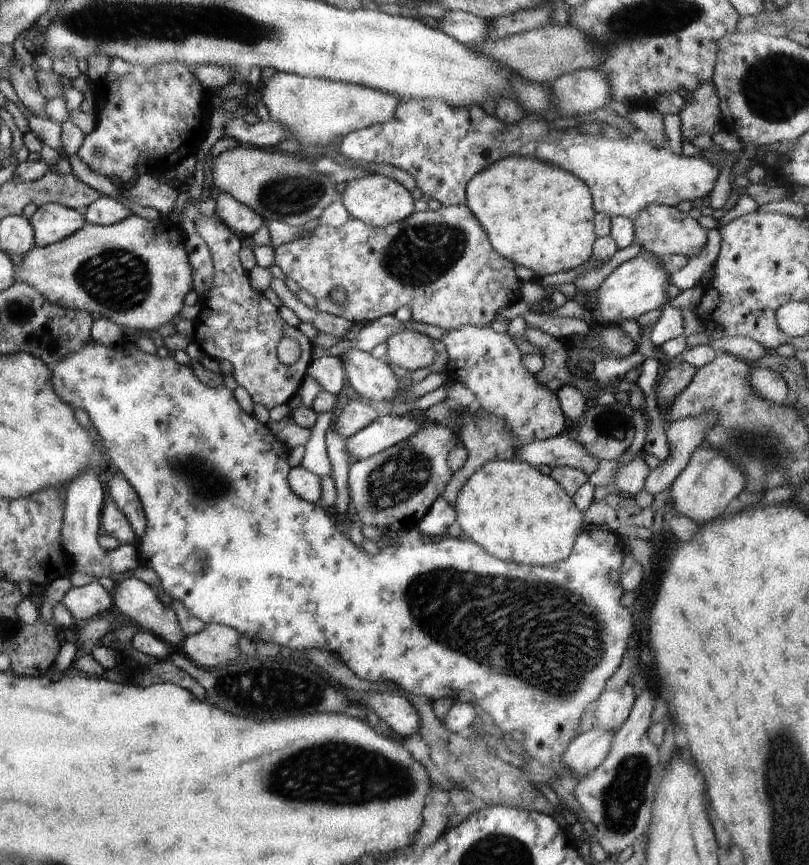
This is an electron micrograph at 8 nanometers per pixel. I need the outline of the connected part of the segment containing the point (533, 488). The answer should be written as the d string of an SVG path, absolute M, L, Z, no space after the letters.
M490 460L474 471L462 486L456 503L456 522L464 537L484 548L496 559L532 567L548 567L567 560L577 535L583 530L582 513L568 494L550 477L523 461Z

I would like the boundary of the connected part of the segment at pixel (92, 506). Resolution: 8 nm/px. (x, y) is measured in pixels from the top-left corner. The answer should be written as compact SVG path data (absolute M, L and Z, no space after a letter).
M86 470L78 474L70 484L66 484L67 500L64 506L62 526L62 548L68 554L73 573L82 572L96 577L109 577L112 574L130 574L140 565L136 544L121 545L116 550L105 551L99 546L101 534L100 510L104 506L104 488L97 470Z

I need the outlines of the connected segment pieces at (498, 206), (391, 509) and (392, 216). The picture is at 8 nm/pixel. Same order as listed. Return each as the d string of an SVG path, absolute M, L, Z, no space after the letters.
M508 156L479 171L466 184L465 192L466 204L484 228L492 248L512 264L533 270L542 277L576 270L591 258L596 238L592 194L588 186L584 186L584 182L570 172L536 158Z
M428 420L410 438L368 459L353 461L348 468L348 495L350 510L357 525L362 529L372 529L376 526L384 528L387 532L417 528L434 504L434 500L444 493L454 476L455 472L448 467L448 455L458 443L459 437L451 425Z
M383 175L364 176L360 180L347 182L346 191L340 202L350 214L351 219L357 219L372 227L385 228L386 226L407 220L414 214L415 201L402 184Z

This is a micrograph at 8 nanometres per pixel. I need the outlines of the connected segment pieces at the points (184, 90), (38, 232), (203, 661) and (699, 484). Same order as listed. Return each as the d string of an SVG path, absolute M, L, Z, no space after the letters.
M112 57L106 76L94 83L93 93L95 127L91 133L85 135L77 155L92 171L111 179L114 183L123 185L141 171L162 172L174 169L189 156L192 148L197 147L207 136L206 122L202 120L206 120L207 115L210 116L205 103L208 95L186 65L158 63L144 68L120 57Z
M47 203L38 207L29 220L38 247L57 244L80 231L86 223L82 214L59 203Z
M211 623L204 626L197 634L185 638L183 642L184 655L193 664L201 668L216 668L216 666L222 666L225 662L236 662L236 659L240 656L238 646L240 638L238 632L235 632L232 628L224 624Z
M701 446L690 458L687 468L674 480L670 486L670 502L674 512L700 525L708 525L732 509L733 501L745 489L745 477L739 472L739 467L727 457Z

